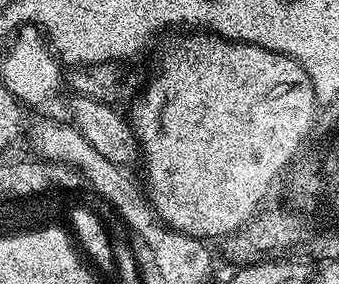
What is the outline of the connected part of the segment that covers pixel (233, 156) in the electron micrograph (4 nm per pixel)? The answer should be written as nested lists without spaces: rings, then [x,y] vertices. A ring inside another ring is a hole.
[[[193,30],[188,34],[174,36],[177,37],[162,50],[161,57],[157,60],[157,73],[154,74],[153,81],[146,86],[141,97],[137,96],[132,101],[133,109],[127,112],[127,119],[143,153],[143,160],[145,156],[143,188],[153,209],[157,211],[157,217],[175,232],[207,238],[210,232],[225,232],[225,228],[237,228],[237,224],[241,224],[241,220],[245,220],[245,216],[253,212],[253,204],[261,200],[261,192],[265,192],[265,184],[273,180],[273,172],[277,172],[277,168],[281,168],[281,164],[289,160],[289,152],[297,148],[297,140],[303,142],[312,130],[313,121],[317,117],[316,94],[307,70],[303,70],[303,66],[299,66],[299,62],[295,62],[290,56],[254,44],[245,44],[241,40],[229,40],[226,36],[218,36],[208,30]],[[245,176],[265,176],[265,180],[245,180]]]

